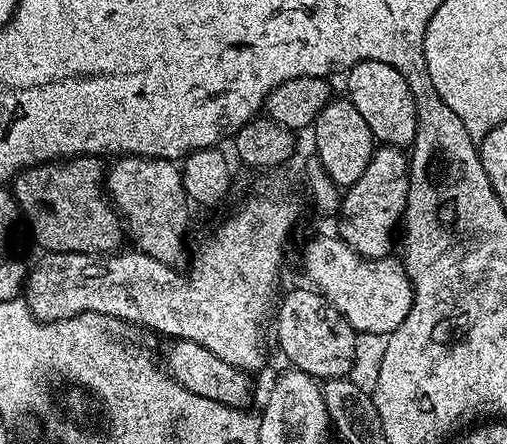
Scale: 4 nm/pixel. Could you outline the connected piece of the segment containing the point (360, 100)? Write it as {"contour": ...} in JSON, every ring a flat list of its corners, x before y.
{"contour":[[366,60,354,64,351,71,346,73,346,99,357,106,361,118,365,118,369,130,375,135,376,141,383,146,394,146,406,149,417,134,417,114,415,95,411,92,409,82,393,66,385,66,385,62]]}

